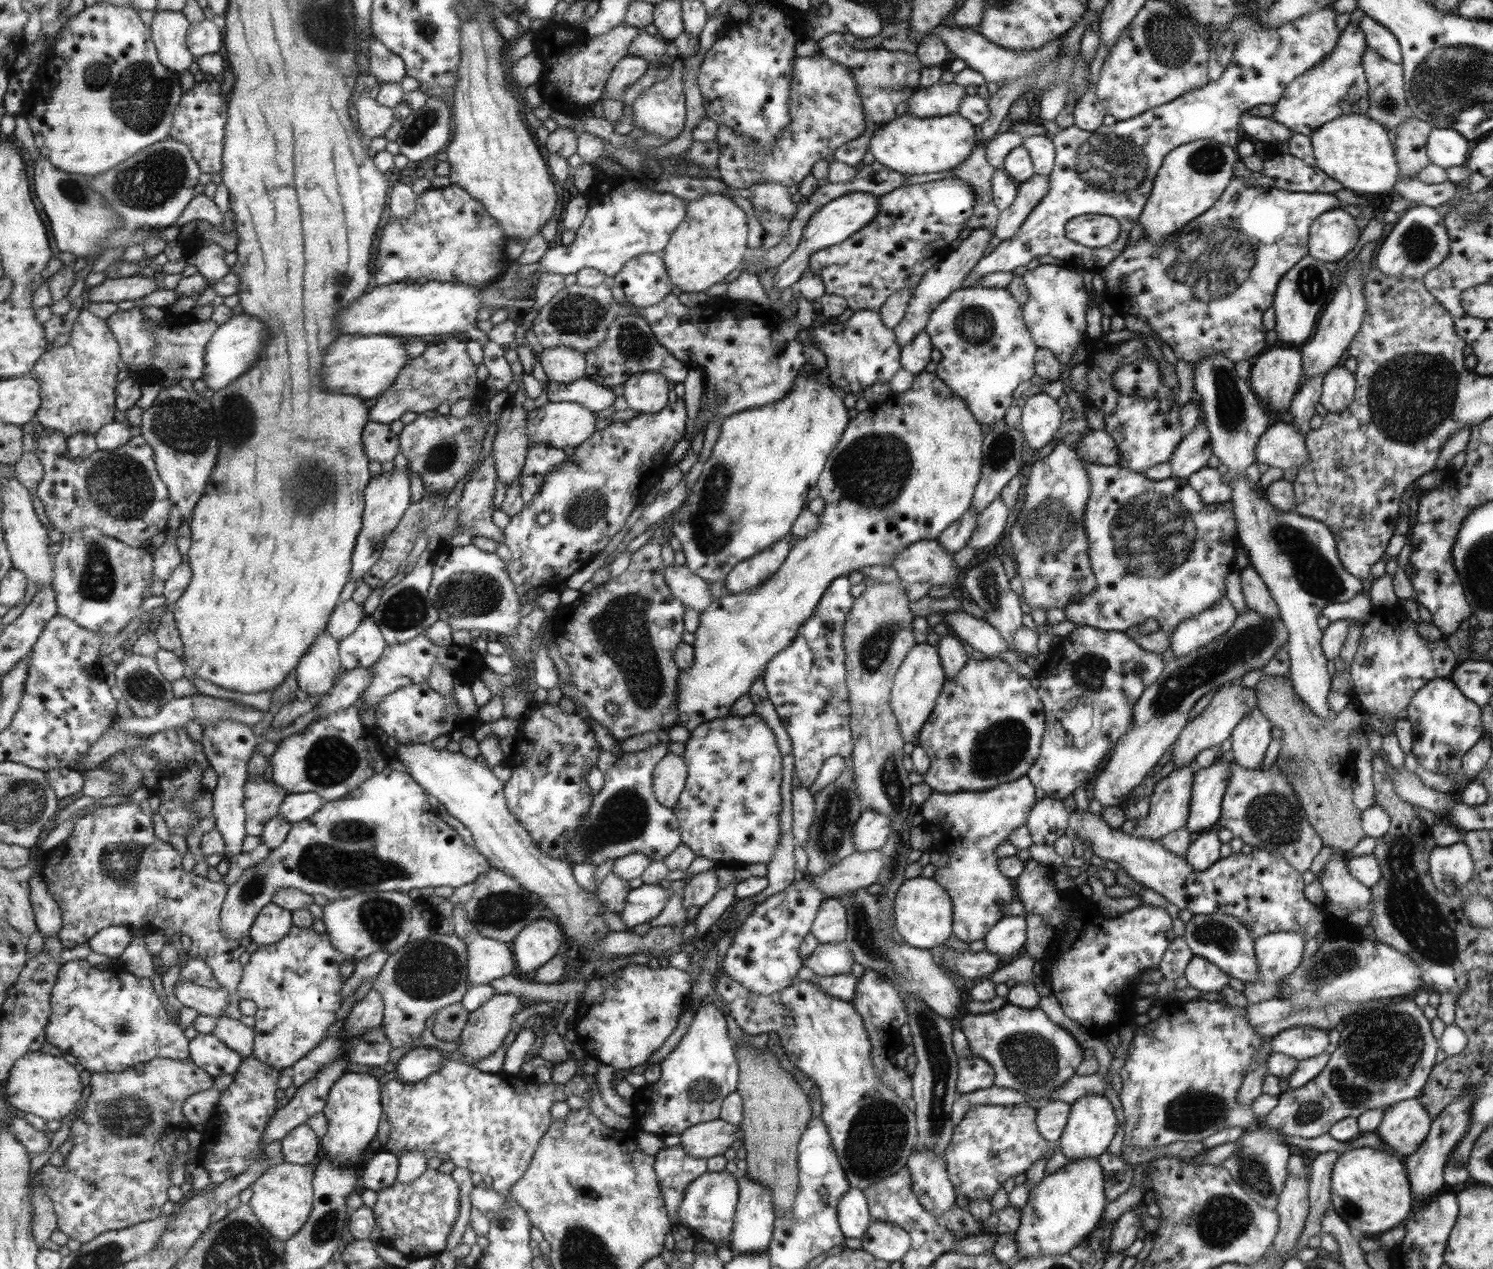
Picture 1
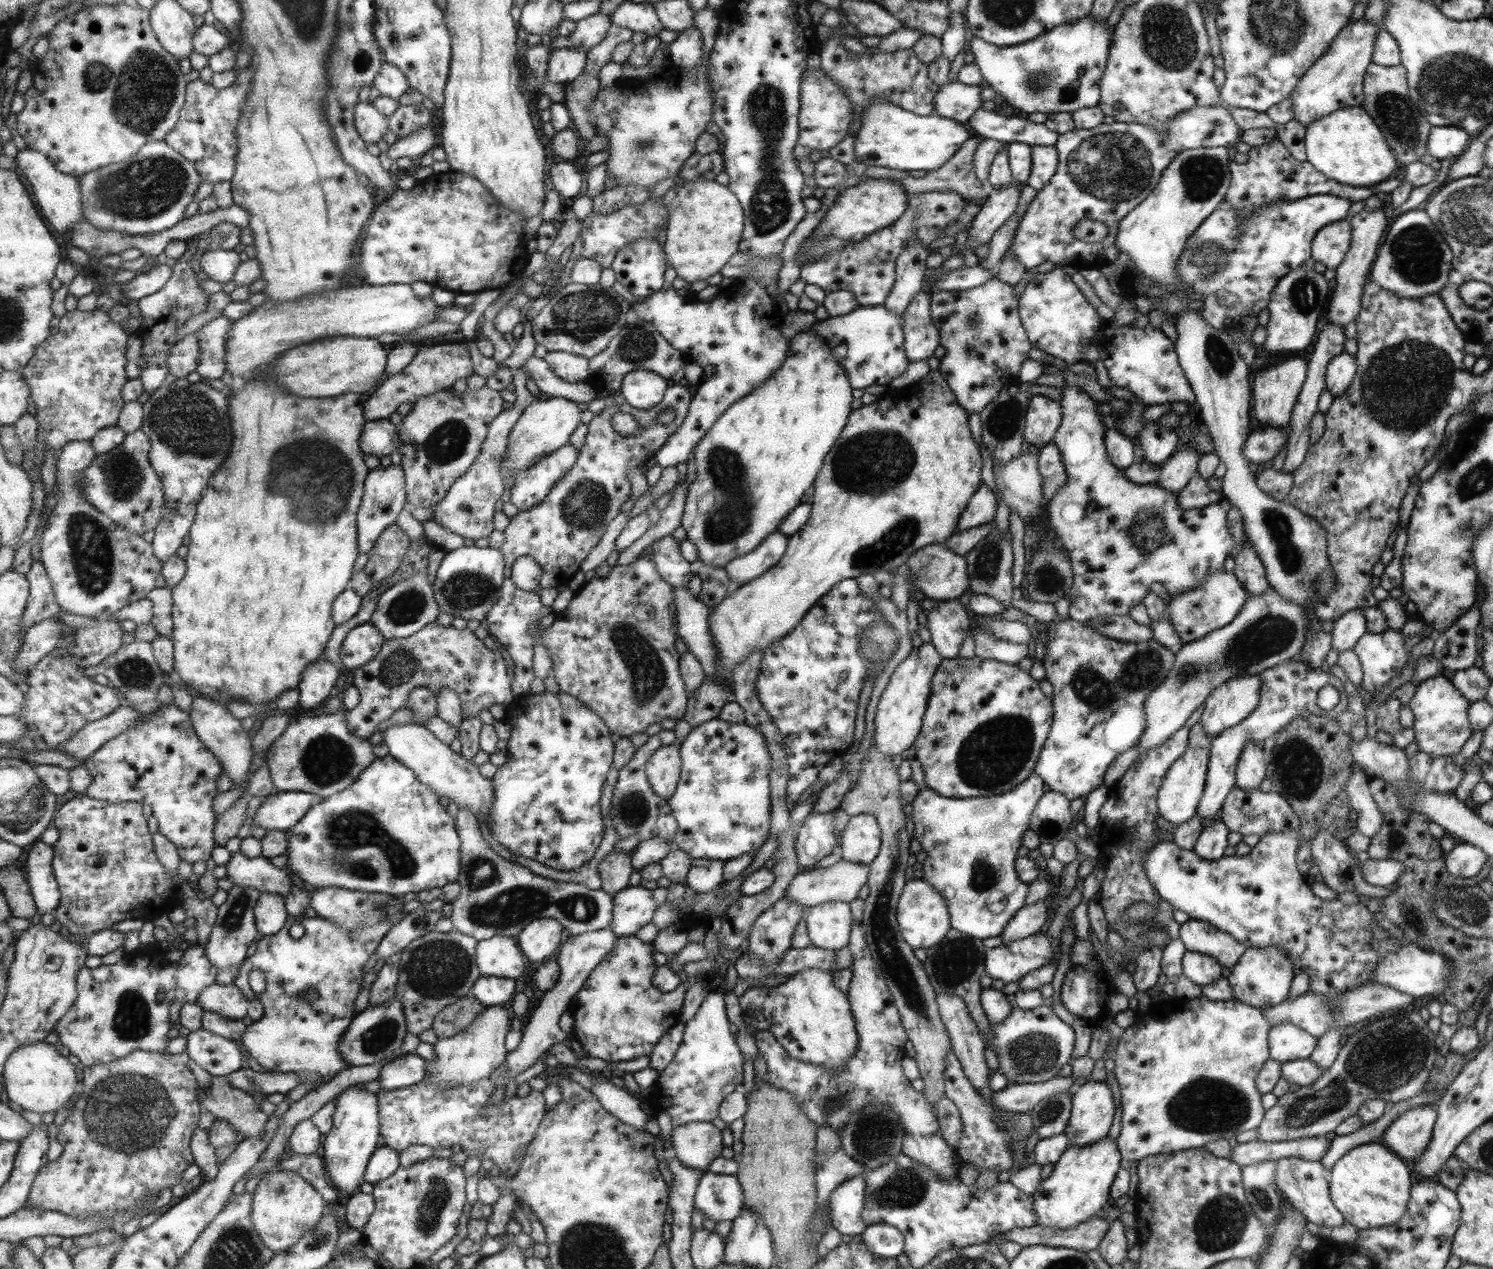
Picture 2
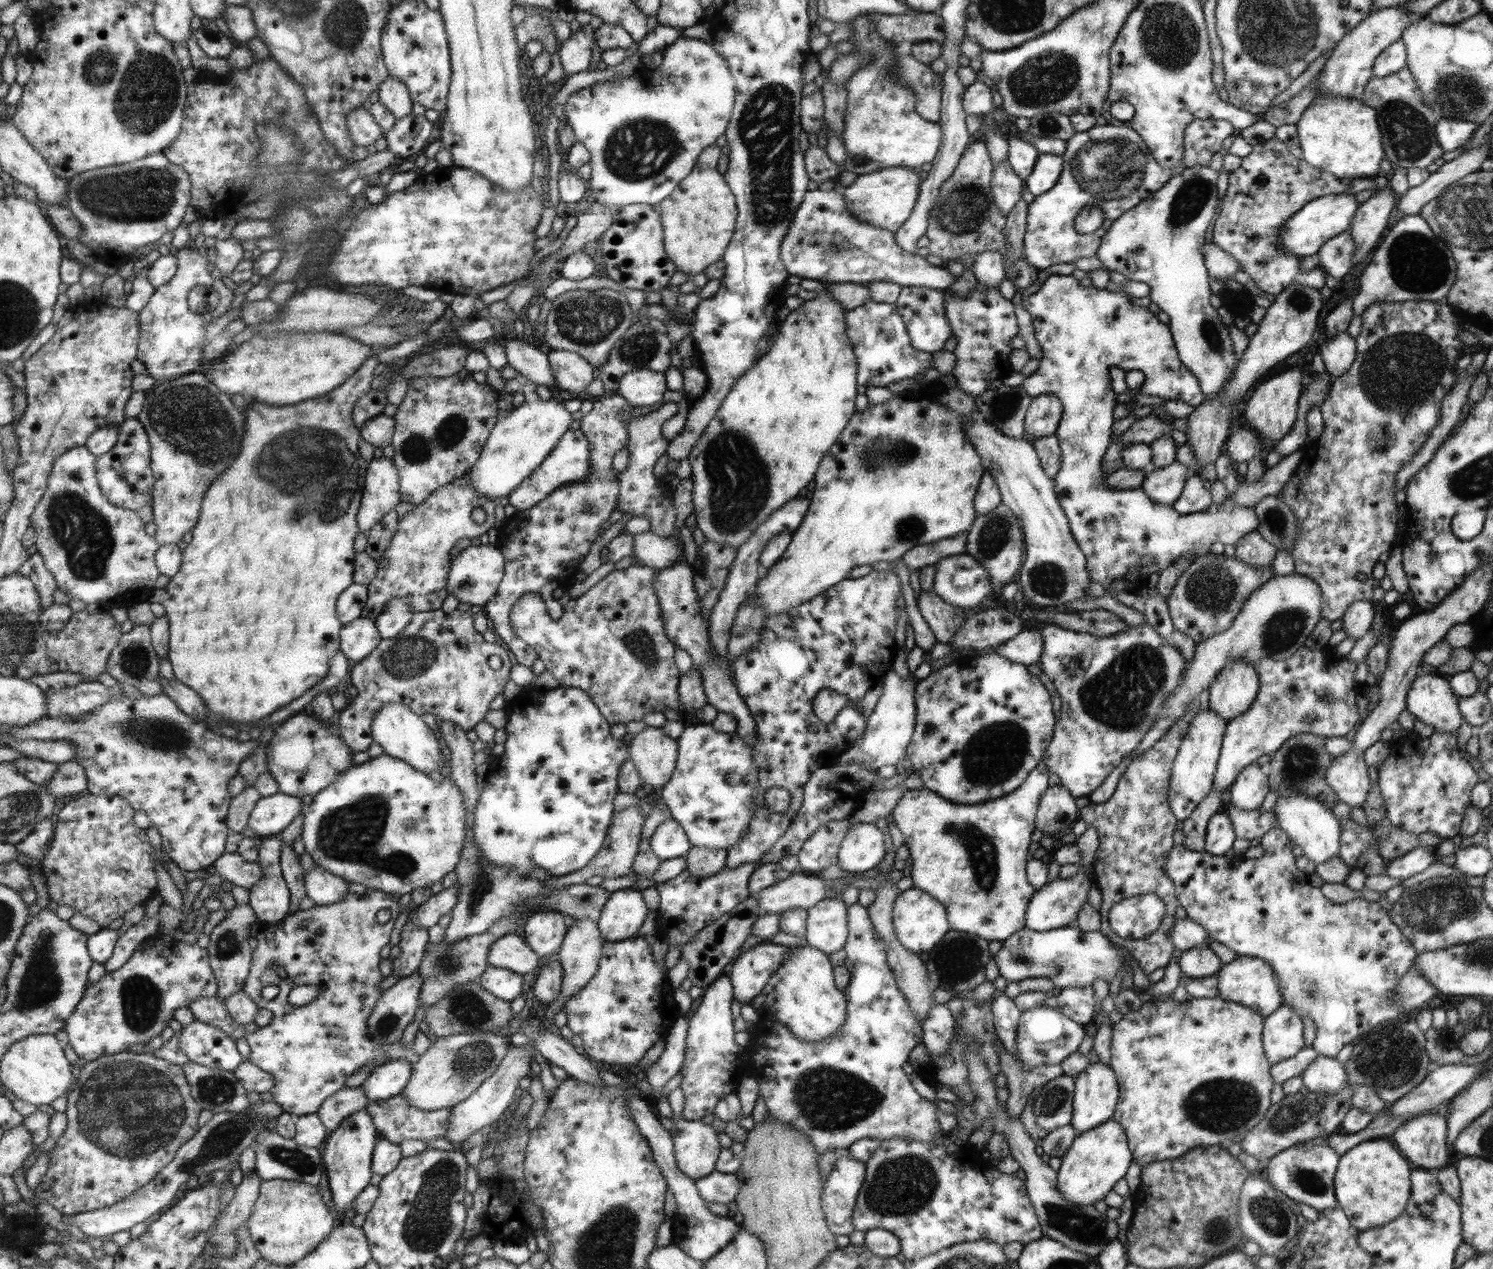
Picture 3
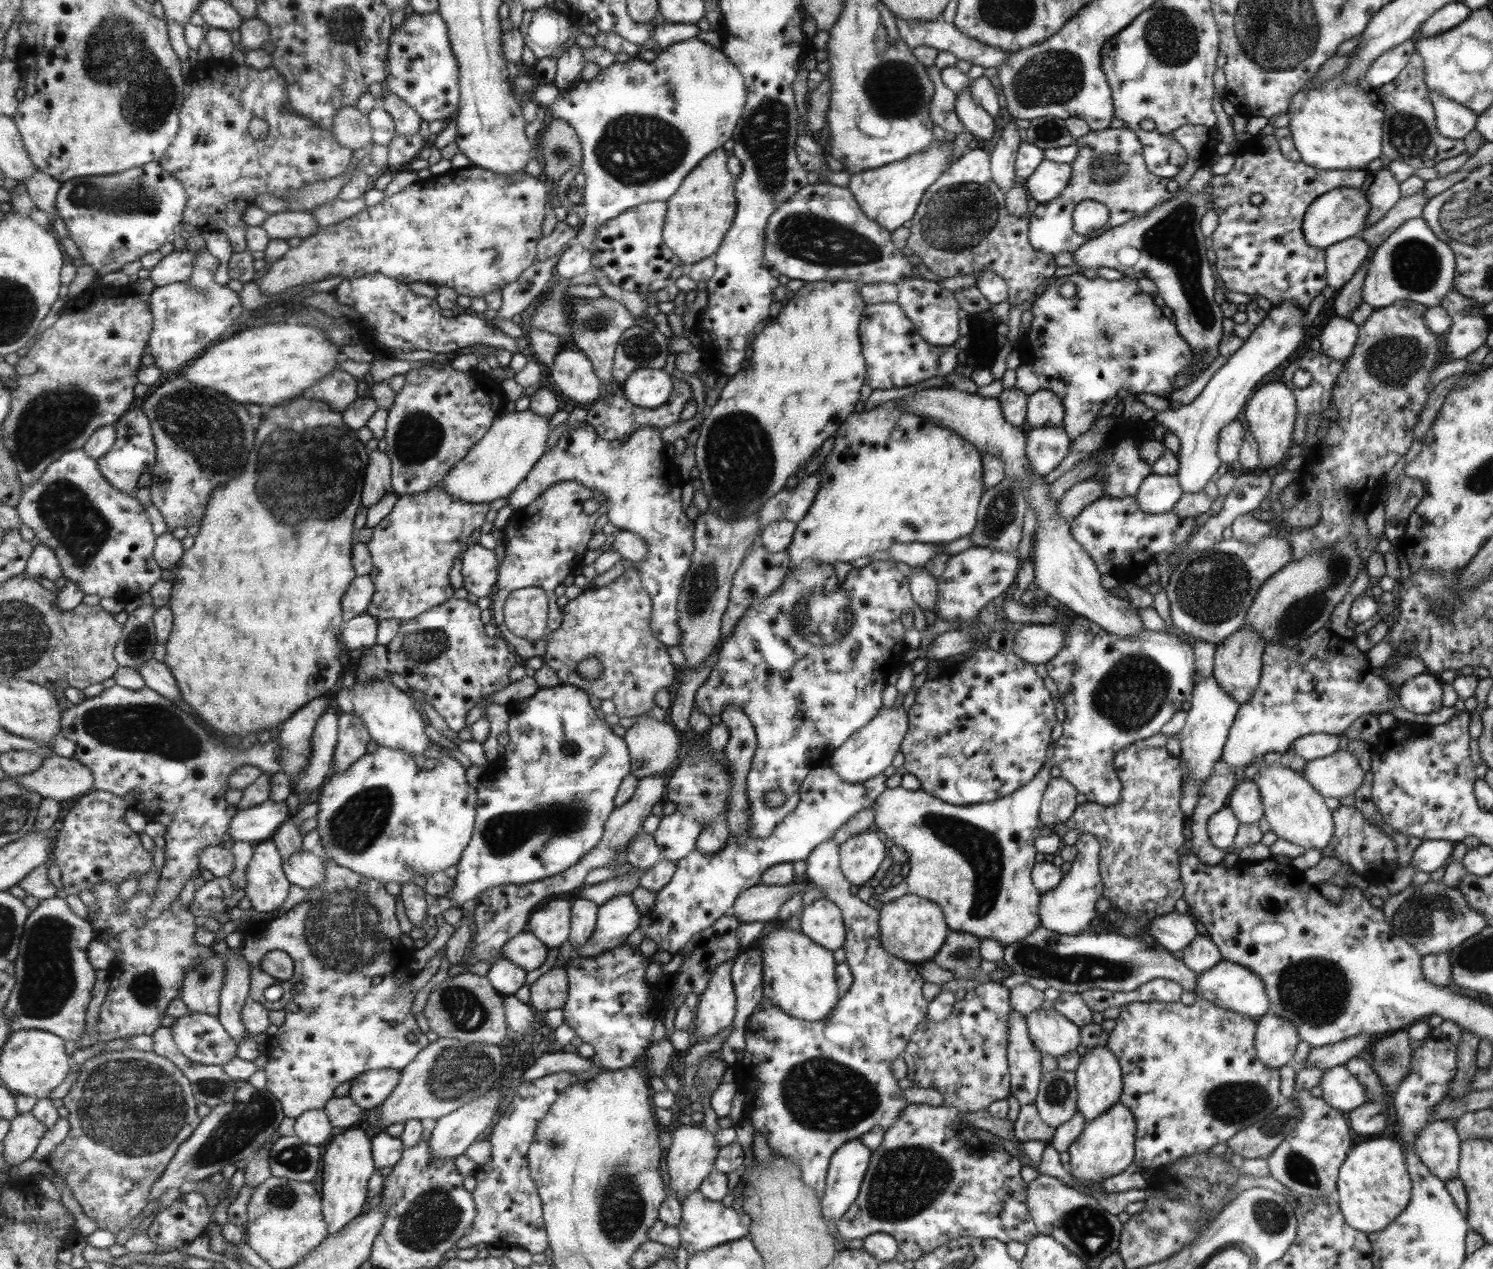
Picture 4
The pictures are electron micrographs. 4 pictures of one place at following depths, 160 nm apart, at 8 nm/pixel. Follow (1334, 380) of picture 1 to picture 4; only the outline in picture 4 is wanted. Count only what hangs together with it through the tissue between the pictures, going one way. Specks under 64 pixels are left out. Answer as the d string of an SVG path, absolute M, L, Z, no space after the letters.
M1333 316L1322 328L1318 340L1325 356L1331 360L1346 360L1358 340L1358 326L1349 318Z

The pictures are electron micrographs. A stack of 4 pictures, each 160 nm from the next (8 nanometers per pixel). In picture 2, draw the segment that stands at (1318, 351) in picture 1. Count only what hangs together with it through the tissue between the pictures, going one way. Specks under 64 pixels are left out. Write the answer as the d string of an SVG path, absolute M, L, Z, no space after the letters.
M1378 208L1377 211L1365 211L1363 209L1351 217L1350 226L1352 228L1350 251L1335 269L1334 293L1331 295L1327 314L1324 314L1326 322L1332 322L1332 324L1343 327L1354 322L1358 316L1362 302L1361 292L1364 292L1363 284L1365 284L1365 278L1369 274L1369 268L1372 267L1371 262L1375 260L1375 254L1378 254L1377 244L1379 244L1381 234L1387 226L1387 220L1385 220L1381 208Z

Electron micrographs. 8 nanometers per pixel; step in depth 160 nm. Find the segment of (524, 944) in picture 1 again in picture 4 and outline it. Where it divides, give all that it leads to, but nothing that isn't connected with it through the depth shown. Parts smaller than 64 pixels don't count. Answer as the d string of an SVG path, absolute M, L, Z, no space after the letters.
M551 899L544 902L531 915L527 928L549 949L559 949L570 941L572 930L572 905L569 900Z

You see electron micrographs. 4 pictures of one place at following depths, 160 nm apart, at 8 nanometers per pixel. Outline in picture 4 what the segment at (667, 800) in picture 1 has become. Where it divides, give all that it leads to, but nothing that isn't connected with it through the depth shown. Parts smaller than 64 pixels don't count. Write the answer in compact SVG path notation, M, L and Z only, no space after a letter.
M642 714L623 737L630 747L631 773L640 779L667 772L681 748L677 730L668 719L659 721Z

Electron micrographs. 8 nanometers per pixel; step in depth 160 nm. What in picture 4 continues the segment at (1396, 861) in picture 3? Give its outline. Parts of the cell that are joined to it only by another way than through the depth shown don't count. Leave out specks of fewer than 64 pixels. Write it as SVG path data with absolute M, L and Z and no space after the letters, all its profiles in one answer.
M1422 840L1414 850L1408 866L1419 872L1433 872L1447 862L1455 843L1446 840Z

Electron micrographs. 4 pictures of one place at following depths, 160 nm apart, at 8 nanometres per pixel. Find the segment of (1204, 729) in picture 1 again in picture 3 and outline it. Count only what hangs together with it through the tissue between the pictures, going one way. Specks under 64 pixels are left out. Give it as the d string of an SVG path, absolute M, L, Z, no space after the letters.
M1236 660L1224 666L1207 690L1208 708L1223 720L1246 712L1258 694L1258 673L1255 664Z

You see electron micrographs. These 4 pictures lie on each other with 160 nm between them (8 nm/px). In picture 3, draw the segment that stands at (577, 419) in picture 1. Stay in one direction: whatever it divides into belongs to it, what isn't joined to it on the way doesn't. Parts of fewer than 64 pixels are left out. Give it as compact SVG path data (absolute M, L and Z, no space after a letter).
M527 380L521 392L525 401L505 418L499 419L493 429L479 463L471 469L471 486L479 490L483 498L500 500L511 496L546 461L547 456L557 448L562 438L571 430L573 414L565 408L564 402L556 399L542 399L536 391L536 382Z

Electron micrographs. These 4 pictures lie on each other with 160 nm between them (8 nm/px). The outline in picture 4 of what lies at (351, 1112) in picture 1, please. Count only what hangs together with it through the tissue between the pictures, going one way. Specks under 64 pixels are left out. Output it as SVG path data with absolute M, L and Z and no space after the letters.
M358 1126L346 1129L344 1133L335 1136L328 1144L322 1166L323 1174L323 1214L331 1233L338 1233L355 1218L367 1212L365 1200L371 1177L378 1170L374 1161L373 1138Z

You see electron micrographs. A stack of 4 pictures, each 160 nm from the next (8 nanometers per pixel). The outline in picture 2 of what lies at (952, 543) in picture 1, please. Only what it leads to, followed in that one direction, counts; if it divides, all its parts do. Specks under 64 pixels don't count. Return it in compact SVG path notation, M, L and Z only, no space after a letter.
M983 484L970 498L969 504L963 510L958 520L958 529L955 530L955 533L963 533L965 530L993 521L996 503L993 492Z

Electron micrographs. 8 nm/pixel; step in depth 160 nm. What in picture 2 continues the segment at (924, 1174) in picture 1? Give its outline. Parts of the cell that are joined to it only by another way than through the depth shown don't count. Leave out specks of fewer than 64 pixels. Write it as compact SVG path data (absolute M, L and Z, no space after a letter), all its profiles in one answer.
M854 921L851 926L847 948L850 950L852 963L849 967L851 982L846 998L849 1000L851 1014L854 1016L859 1034L858 1050L843 1065L843 1069L831 1073L823 1067L815 1067L791 1058L786 1050L779 1046L770 1031L755 1031L752 1035L757 1050L763 1054L767 1065L764 1082L791 1093L807 1118L816 1124L816 1128L825 1124L834 1132L867 1103L883 1103L886 1107L891 1107L900 1116L904 1126L904 1156L926 1166L938 1180L952 1180L959 1169L956 1156L953 1148L947 1145L940 1135L935 1109L926 1103L921 1092L915 1092L909 1086L909 1080L901 1072L901 1058L905 1056L903 1044L908 1038L903 1032L901 1016L886 987L885 977L870 954L864 930L858 921Z

